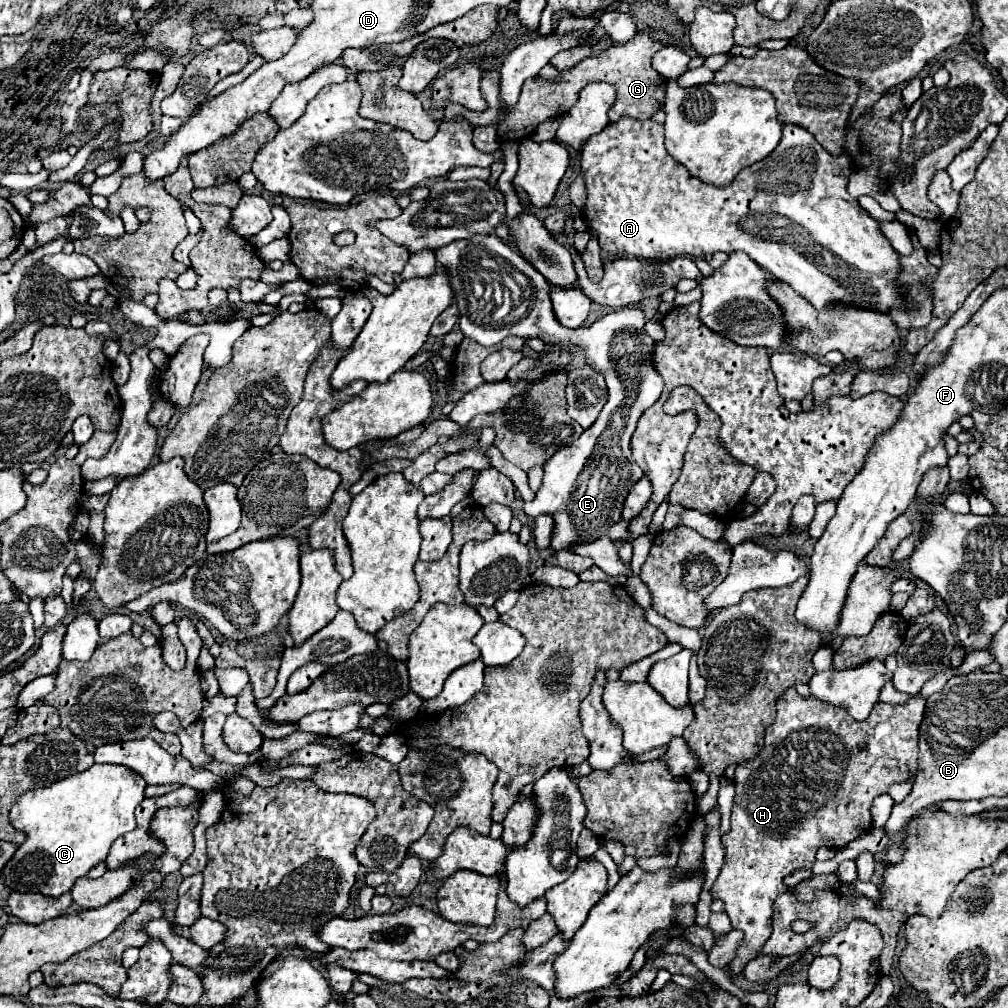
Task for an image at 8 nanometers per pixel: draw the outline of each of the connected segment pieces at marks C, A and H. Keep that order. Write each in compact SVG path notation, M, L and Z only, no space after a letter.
M93 765L63 781L23 793L11 807L11 825L27 835L1 871L3 883L17 893L59 897L75 879L107 859L111 843L135 829L135 807L143 801L145 781L121 765Z
M621 119L619 123L607 125L601 133L589 137L583 145L581 145L581 171L583 171L583 179L585 179L585 187L587 187L587 207L585 207L585 219L587 223L597 231L599 235L599 245L603 251L607 253L619 253L619 255L633 255L633 257L643 257L643 259L655 259L655 261L667 261L669 257L701 257L701 255L711 255L715 251L723 251L723 253L731 253L731 251L745 251L759 267L767 269L775 279L787 283L793 287L795 293L799 293L803 299L807 299L811 305L815 305L815 309L825 309L825 305L831 299L839 299L841 303L847 305L855 305L855 307L867 307L867 309L875 309L879 313L895 307L895 305L903 305L903 297L899 295L899 289L895 289L895 277L899 275L899 257L897 251L891 247L891 243L885 239L885 235L879 231L879 223L863 209L859 207L857 199L851 197L847 193L847 177L853 171L853 163L849 159L847 153L843 153L841 157L833 157L829 155L817 141L815 137L801 129L799 125L785 125L783 127L783 137L781 143L775 147L775 151L765 157L763 161L745 167L731 185L727 187L715 187L709 183L699 181L697 177L691 177L685 169L685 165L681 165L679 161L675 161L663 145L663 125L655 123L655 121L631 121L631 119Z
M789 689L787 693L783 693L783 697L777 701L777 717L775 723L765 731L765 745L761 749L761 753L757 757L753 757L751 761L745 761L741 765L737 765L735 771L735 805L733 805L733 813L731 813L731 831L727 835L721 837L723 845L725 845L725 865L711 889L711 895L715 899L721 899L725 903L725 913L731 919L733 929L741 929L743 931L743 941L739 943L737 951L735 951L735 959L729 963L729 971L733 977L741 975L741 971L745 969L745 965L755 959L761 951L761 947L765 945L765 941L771 935L771 905L775 901L775 897L779 893L783 893L787 887L783 885L783 877L789 875L795 869L809 869L815 861L815 853L819 847L831 847L831 849L843 849L849 841L865 835L871 829L871 803L877 795L887 793L889 785L899 783L899 781L907 781L909 775L915 773L915 765L917 765L917 735L919 735L919 723L923 719L923 709L925 709L925 699L923 697L911 697L907 703L903 705L887 705L887 703L875 703L873 711L869 715L869 719L865 721L855 721L849 717L849 713L845 713L843 707L835 707L829 703L823 703L815 697L803 699L795 689Z

